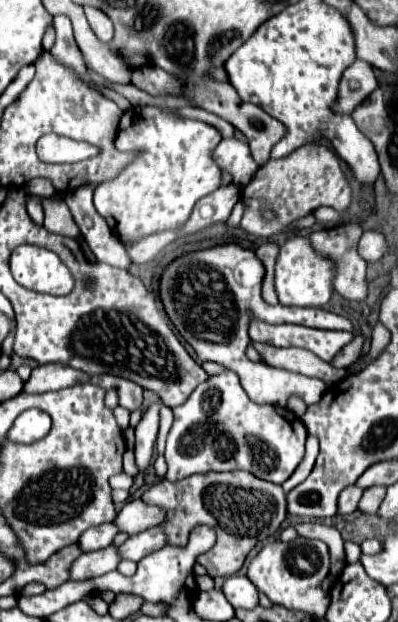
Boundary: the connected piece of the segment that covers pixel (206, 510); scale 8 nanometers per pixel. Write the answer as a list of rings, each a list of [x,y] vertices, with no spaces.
[[[209,472],[209,474],[193,474],[185,480],[179,482],[169,482],[169,480],[161,480],[155,486],[149,486],[143,492],[143,502],[153,504],[153,506],[161,506],[167,514],[165,514],[165,522],[161,522],[159,526],[165,530],[165,538],[169,546],[185,546],[187,538],[191,534],[191,530],[199,524],[211,526],[217,534],[217,542],[211,550],[207,550],[205,554],[197,556],[197,562],[207,570],[209,576],[233,576],[245,562],[247,554],[255,548],[257,542],[267,540],[269,536],[273,536],[281,522],[287,516],[287,502],[285,502],[285,492],[279,484],[271,484],[267,480],[259,480],[257,476],[249,474],[249,472]]]

